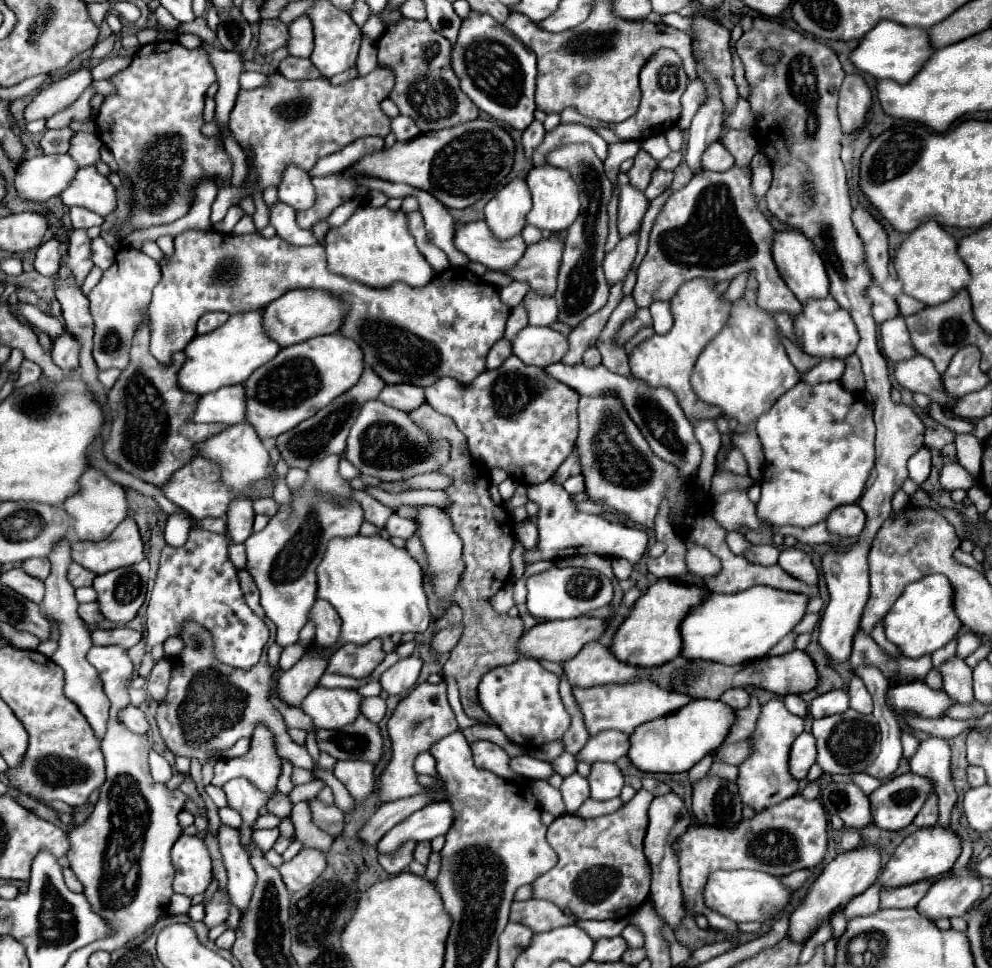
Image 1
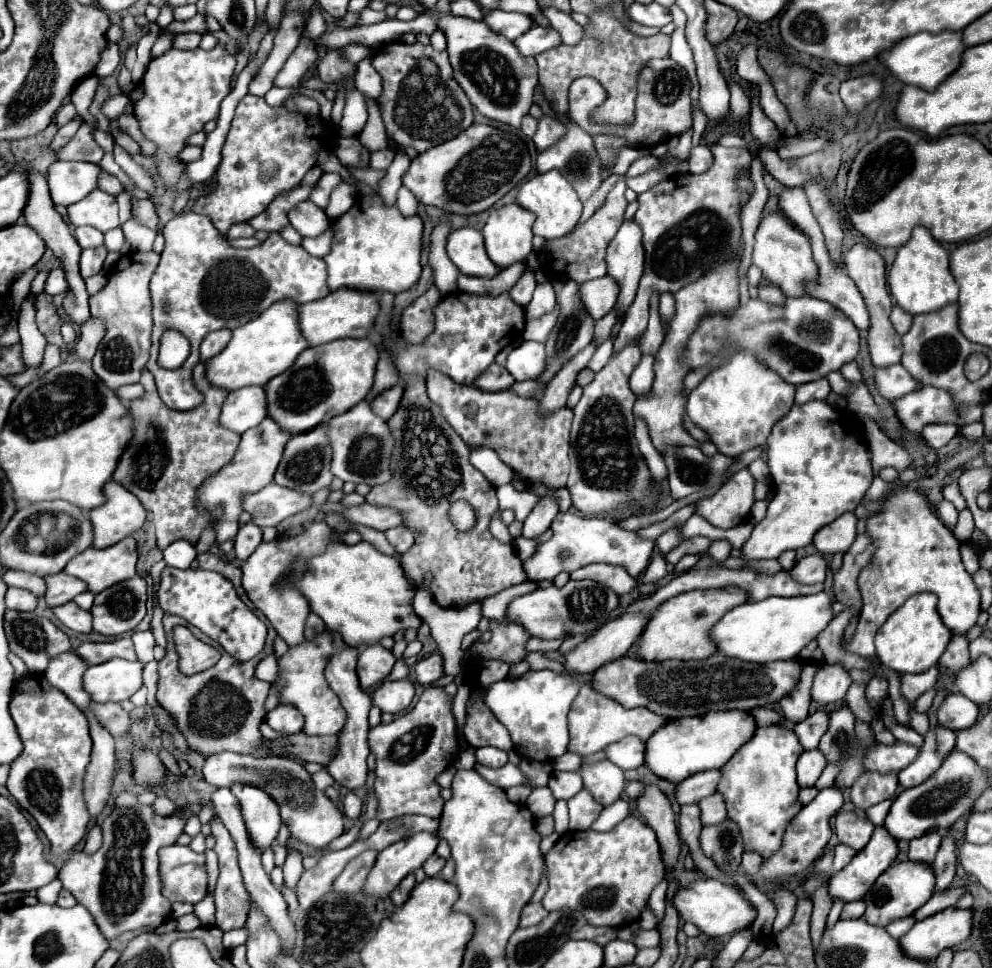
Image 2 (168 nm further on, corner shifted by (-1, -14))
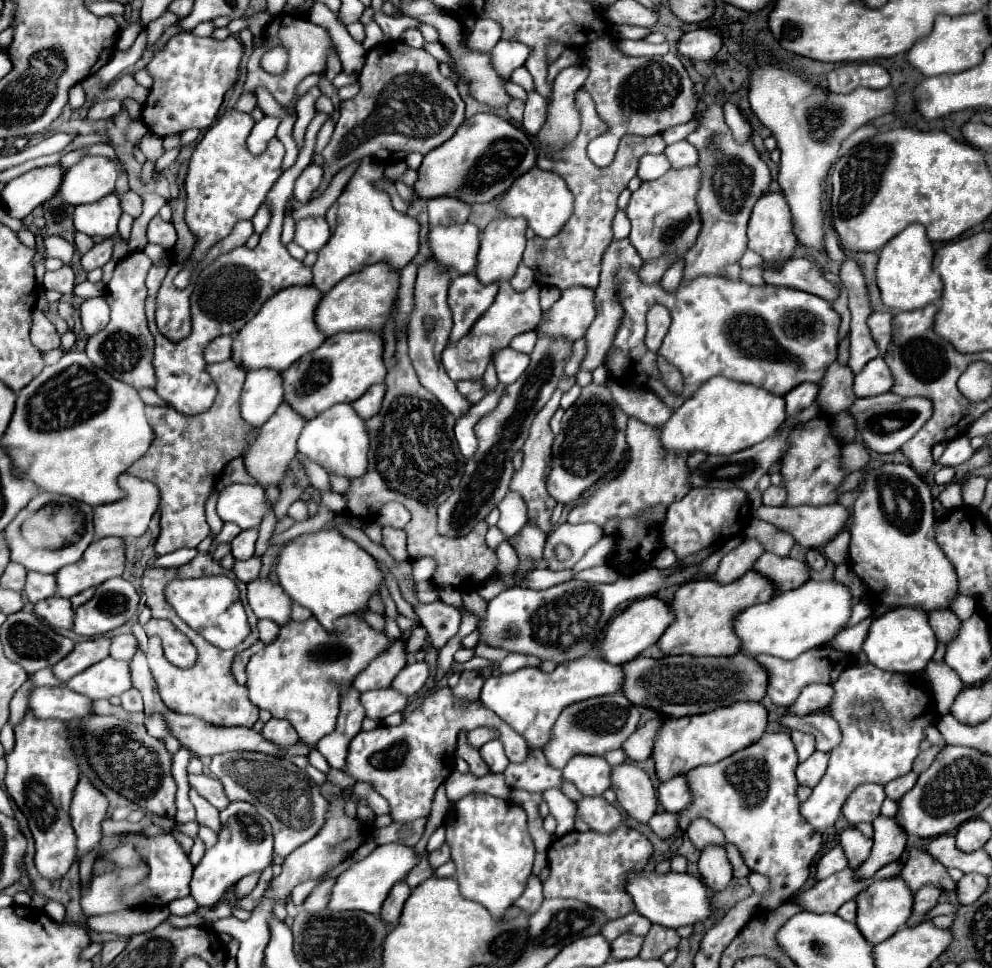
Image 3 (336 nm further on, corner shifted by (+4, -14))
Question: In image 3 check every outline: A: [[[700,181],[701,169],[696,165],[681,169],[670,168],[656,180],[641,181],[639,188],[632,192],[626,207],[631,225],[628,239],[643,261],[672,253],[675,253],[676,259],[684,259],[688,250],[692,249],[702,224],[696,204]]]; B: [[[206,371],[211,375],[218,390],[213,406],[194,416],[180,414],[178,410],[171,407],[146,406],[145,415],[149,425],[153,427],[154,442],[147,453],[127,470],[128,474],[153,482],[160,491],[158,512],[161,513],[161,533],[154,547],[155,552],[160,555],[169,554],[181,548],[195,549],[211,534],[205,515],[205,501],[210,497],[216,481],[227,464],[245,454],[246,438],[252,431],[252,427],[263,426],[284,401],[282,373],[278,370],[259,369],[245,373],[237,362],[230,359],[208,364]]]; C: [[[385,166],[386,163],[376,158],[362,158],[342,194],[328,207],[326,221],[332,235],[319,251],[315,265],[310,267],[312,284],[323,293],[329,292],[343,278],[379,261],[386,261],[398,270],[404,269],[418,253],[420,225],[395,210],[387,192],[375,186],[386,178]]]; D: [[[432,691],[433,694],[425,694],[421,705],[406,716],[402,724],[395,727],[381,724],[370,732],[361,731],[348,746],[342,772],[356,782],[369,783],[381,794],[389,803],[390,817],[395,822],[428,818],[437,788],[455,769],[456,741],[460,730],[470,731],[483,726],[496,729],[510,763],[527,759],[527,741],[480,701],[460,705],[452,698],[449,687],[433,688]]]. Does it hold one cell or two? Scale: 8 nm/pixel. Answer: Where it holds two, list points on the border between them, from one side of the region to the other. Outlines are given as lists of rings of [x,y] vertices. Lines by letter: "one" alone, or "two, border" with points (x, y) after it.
A: one
B: two, border (247, 373), (241, 387), (239, 413), (251, 427)
C: one
D: one

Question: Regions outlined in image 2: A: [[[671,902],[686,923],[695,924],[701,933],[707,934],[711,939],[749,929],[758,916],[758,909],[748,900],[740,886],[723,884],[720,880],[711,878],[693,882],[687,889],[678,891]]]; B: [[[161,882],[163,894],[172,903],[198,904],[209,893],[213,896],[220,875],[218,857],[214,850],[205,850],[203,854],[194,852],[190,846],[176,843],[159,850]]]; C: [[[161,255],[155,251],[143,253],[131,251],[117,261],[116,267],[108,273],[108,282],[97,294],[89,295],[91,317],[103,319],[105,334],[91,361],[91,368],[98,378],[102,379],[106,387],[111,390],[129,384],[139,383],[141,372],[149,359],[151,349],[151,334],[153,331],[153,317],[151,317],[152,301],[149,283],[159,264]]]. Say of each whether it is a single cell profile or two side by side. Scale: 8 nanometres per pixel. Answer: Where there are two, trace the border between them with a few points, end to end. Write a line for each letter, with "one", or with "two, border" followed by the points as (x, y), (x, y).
A: one
B: two, border (204, 853), (206, 873), (208, 892)
C: one

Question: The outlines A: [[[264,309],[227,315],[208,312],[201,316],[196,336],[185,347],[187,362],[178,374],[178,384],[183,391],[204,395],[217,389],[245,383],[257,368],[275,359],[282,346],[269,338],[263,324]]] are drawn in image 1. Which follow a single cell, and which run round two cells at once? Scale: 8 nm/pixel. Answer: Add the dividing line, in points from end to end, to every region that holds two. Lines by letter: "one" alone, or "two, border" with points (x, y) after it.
A: two, border (229, 315), (221, 325), (204, 334), (196, 335)

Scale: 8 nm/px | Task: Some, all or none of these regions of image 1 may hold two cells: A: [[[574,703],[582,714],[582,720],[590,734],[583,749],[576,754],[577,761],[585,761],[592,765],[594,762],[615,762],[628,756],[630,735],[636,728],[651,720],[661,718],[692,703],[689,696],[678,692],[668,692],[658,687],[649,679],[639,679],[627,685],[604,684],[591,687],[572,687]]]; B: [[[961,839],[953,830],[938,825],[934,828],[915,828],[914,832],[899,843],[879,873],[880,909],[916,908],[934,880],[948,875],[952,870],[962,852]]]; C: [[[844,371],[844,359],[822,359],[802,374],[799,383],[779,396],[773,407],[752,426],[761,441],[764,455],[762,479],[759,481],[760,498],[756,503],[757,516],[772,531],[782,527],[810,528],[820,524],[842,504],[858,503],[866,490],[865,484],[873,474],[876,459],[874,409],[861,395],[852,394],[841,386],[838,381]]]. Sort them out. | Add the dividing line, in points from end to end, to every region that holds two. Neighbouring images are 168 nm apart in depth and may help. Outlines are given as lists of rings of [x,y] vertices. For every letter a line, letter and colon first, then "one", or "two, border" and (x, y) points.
A: two, border (630, 734), (609, 728), (598, 731), (590, 736)
B: two, border (933, 880), (927, 878), (901, 887), (895, 887), (891, 890), (881, 890)
C: two, border (801, 381), (810, 384), (837, 381)

